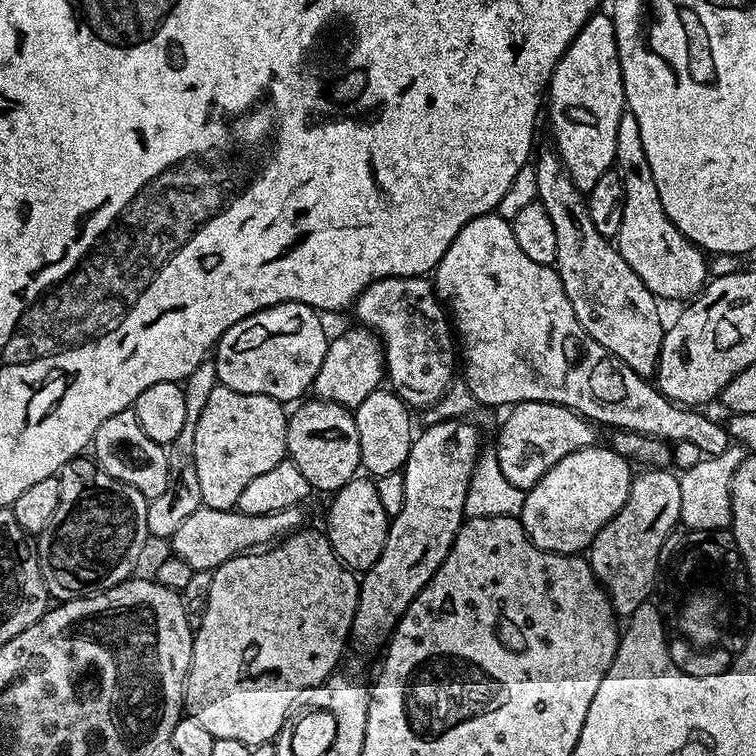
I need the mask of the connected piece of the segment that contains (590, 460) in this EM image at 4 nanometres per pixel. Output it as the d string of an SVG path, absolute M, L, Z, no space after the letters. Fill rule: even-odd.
M600 447L583 448L566 454L562 462L550 466L548 473L534 487L525 491L524 505L518 519L534 546L547 552L560 552L563 556L583 553L602 530L602 526L616 517L630 494L634 468L625 456L619 456L612 447Z

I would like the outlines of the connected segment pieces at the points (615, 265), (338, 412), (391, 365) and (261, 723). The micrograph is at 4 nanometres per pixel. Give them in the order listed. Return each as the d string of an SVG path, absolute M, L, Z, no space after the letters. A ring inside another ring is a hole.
M548 150L538 156L534 160L538 182L536 198L546 206L546 214L550 214L558 242L554 267L566 290L566 298L570 298L574 306L578 322L594 342L610 350L610 354L630 366L630 370L645 378L651 377L660 361L660 347L666 331L665 321L660 321L661 305L657 297L644 285L642 278L626 266L626 258L622 258L615 243L598 234L590 218L585 193L576 189L555 151Z
M319 398L311 399L305 399L293 407L296 409L291 409L286 430L287 459L292 460L298 470L302 470L309 489L316 491L317 488L320 492L334 494L346 486L346 482L357 479L362 468L356 418L341 404Z
M391 276L374 281L357 298L354 311L361 325L371 328L384 345L384 366L386 380L393 389L399 391L405 401L413 402L421 396L425 405L431 406L444 397L452 387L452 371L458 368L458 344L454 339L454 329L449 313L436 294L433 281L428 276Z
M297 530L281 539L279 542L271 545L267 550L256 550L251 554L245 554L242 556L236 556L233 560L227 560L221 568L215 569L212 572L212 581L210 582L210 590L208 591L208 599L202 609L202 615L200 624L198 620L198 627L194 632L194 639L192 642L192 664L188 667L188 678L184 686L184 707L187 715L193 716L206 730L210 730L210 734L216 738L235 738L238 742L246 742L250 746L257 744L266 744L275 741L276 736L280 732L281 728L285 727L290 713L294 705L301 699L303 693L307 692L310 688L316 688L323 680L328 679L341 667L340 659L344 656L344 647L347 646L348 640L350 644L350 637L352 636L352 623L354 622L354 614L356 613L356 607L358 606L358 598L360 597L360 585L358 583L357 573L348 568L342 563L336 556L336 551L330 546L327 535L323 531L320 532L304 532L305 530Z

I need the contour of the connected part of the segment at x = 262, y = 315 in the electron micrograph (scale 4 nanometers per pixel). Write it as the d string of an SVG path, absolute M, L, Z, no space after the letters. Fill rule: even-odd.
M282 302L250 314L242 322L230 326L230 330L222 333L216 341L214 349L217 381L223 387L242 394L262 394L281 402L299 401L305 395L303 392L311 389L318 370L322 370L322 358L326 358L328 353L330 332L324 329L320 319L322 316L317 309L302 302Z

